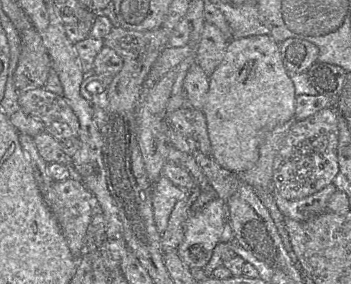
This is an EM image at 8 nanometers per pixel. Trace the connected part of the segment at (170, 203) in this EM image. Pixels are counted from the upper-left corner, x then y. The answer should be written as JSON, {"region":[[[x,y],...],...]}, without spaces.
{"region":[[[163,174],[153,185],[153,216],[159,233],[163,233],[167,228],[169,217],[175,204],[186,194],[186,191],[174,185]]]}

